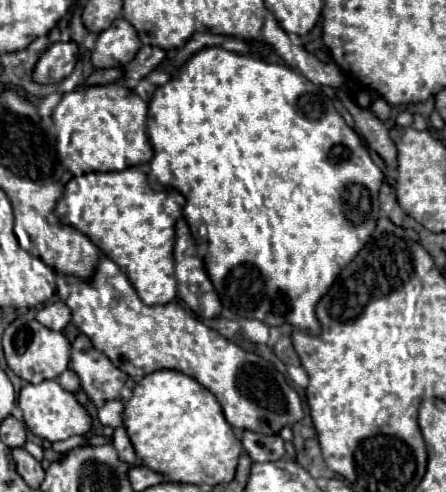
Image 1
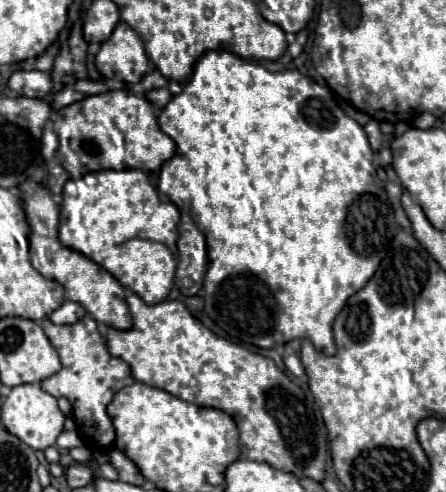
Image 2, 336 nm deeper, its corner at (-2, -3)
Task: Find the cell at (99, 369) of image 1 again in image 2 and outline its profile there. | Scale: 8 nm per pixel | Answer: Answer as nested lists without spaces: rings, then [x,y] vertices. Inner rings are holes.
[[[84,317],[74,325],[54,325],[50,319],[42,321],[42,329],[54,349],[60,355],[62,369],[52,377],[46,377],[40,387],[48,391],[52,397],[66,397],[72,403],[72,415],[76,421],[76,429],[90,449],[106,449],[114,443],[114,427],[106,413],[106,405],[112,401],[114,393],[122,387],[135,382],[128,363],[116,359],[106,349],[106,339],[102,331],[98,331],[98,323],[92,317]]]

